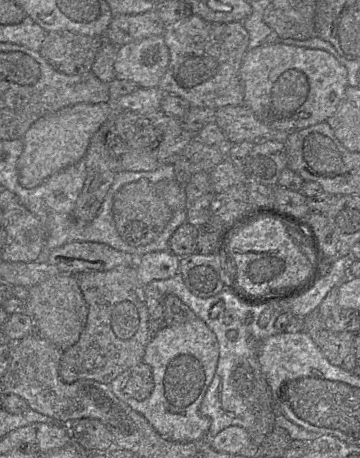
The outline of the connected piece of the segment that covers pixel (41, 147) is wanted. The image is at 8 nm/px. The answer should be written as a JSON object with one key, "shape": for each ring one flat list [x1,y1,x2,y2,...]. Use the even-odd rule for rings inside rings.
{"shape":[[109,102,78,103,47,114,34,122,22,137,23,152,17,161,19,183,35,188,51,175,84,159,91,137,112,113]]}

